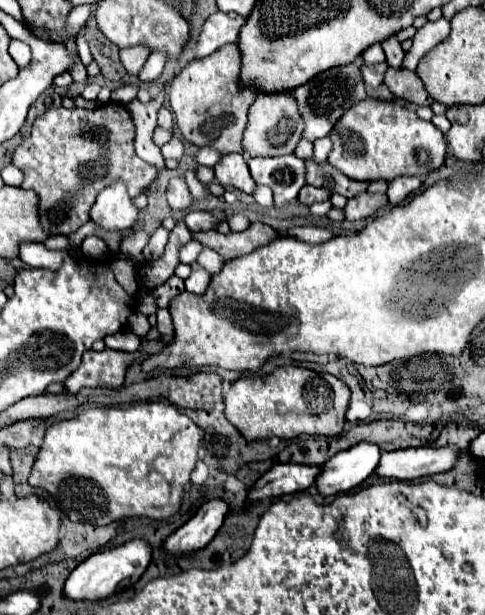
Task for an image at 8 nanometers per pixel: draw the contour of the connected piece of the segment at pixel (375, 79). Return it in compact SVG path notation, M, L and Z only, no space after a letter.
M362 63L360 65L360 73L364 77L364 83L370 87L370 89L378 89L382 85L382 77L384 77L384 71L388 69L388 63L376 63L376 65L366 65Z

